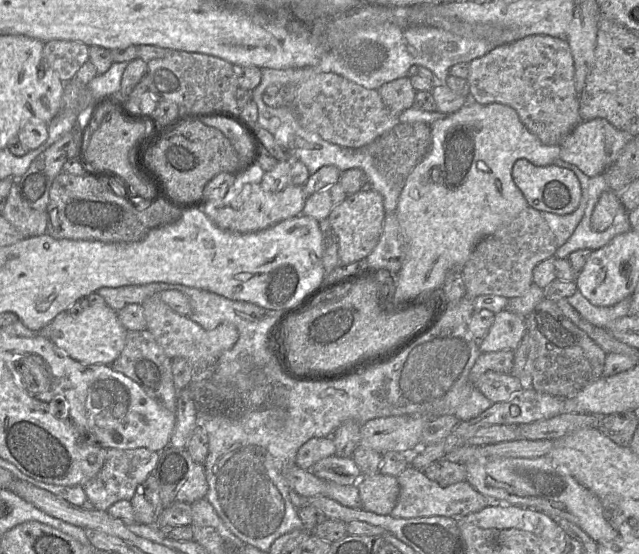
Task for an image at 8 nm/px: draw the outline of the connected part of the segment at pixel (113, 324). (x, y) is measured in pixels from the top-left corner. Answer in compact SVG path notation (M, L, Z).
M106 304L89 306L79 314L61 312L47 326L47 335L57 348L79 362L112 365L125 347L127 330L120 323L117 311Z

